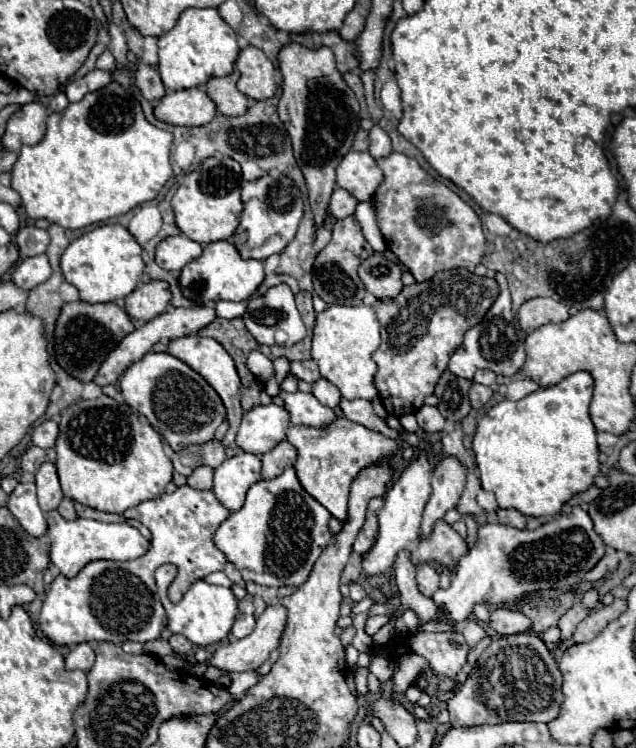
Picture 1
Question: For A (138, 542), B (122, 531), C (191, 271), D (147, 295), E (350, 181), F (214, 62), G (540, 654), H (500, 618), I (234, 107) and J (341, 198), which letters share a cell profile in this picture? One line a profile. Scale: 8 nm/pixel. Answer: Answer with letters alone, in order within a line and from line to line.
A B
C
D
E
F
G
H
I
J

